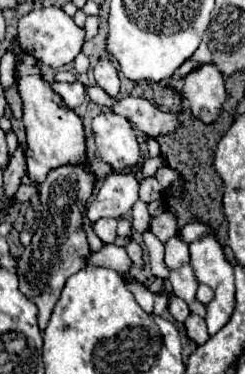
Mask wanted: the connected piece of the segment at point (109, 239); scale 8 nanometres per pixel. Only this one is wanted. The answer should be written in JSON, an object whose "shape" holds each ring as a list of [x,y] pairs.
{"shape":[[[103,217],[93,225],[93,229],[103,243],[113,243],[113,239],[117,237],[117,219]]]}

